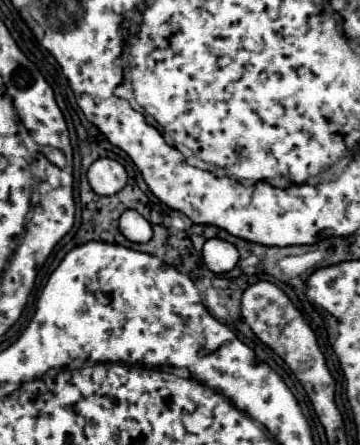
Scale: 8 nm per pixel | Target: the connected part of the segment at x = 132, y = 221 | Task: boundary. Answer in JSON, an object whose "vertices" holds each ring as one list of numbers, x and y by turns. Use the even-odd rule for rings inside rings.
{"vertices":[[126,210,120,220,120,230,130,242,148,242,152,238,150,224,135,210]]}

